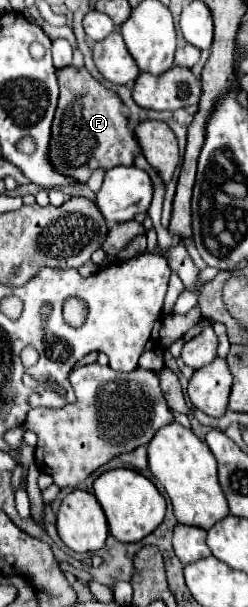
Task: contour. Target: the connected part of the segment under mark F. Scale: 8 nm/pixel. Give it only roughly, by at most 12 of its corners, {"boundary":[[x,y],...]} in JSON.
{"boundary":[[59,69],[51,161],[87,183],[133,165],[121,99]]}

